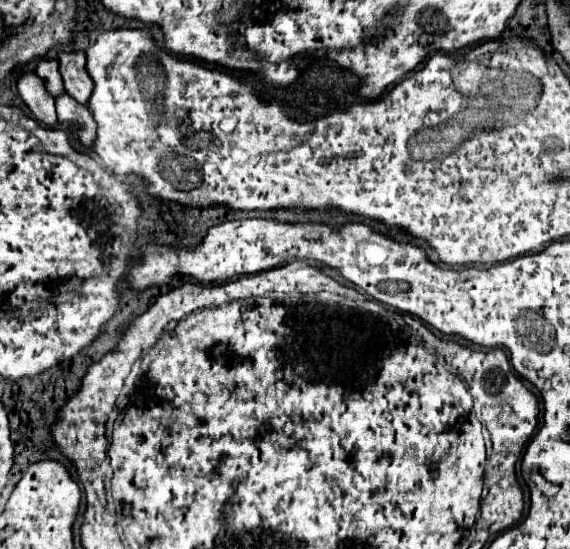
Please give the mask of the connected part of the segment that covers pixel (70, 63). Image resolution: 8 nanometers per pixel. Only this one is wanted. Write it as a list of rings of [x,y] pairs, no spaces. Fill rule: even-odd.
[[[62,52],[58,56],[60,74],[64,80],[66,92],[80,104],[88,106],[90,94],[94,90],[94,82],[86,70],[86,56],[84,52]]]

